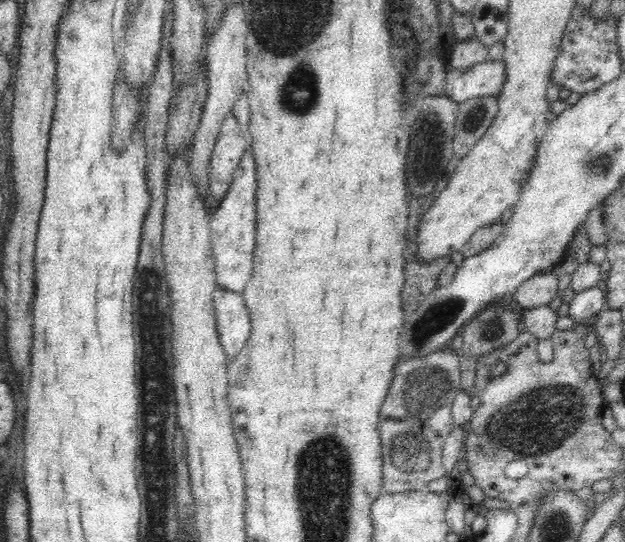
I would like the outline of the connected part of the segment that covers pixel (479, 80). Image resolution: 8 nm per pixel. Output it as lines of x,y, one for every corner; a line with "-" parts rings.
490,59
446,73
445,94
458,104
469,98
494,96
506,82
504,59

